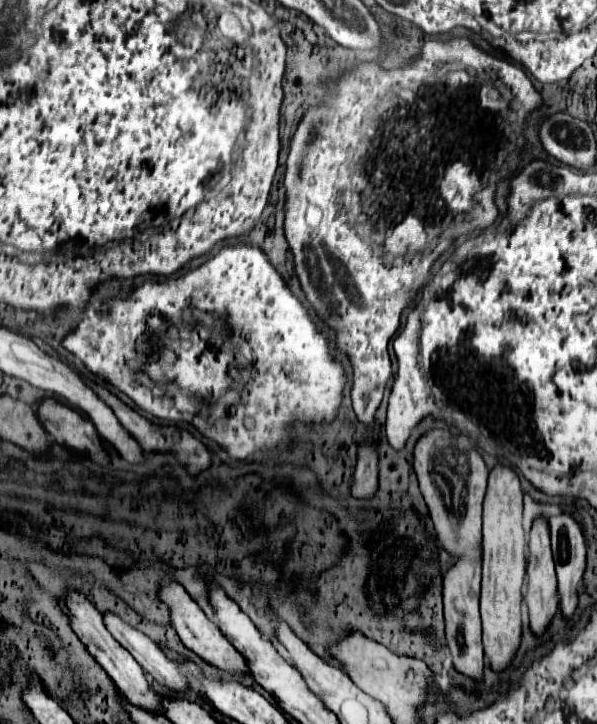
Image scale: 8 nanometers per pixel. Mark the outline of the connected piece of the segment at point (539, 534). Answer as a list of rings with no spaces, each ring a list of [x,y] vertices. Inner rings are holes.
[[[536,516],[532,520],[532,528],[530,528],[530,556],[528,556],[528,588],[526,588],[526,596],[524,602],[528,604],[528,612],[530,612],[530,630],[534,636],[542,636],[546,632],[546,628],[550,626],[554,614],[558,612],[558,586],[556,586],[556,570],[554,570],[554,560],[552,560],[552,550],[550,550],[550,530],[548,530],[548,520],[544,516]]]

